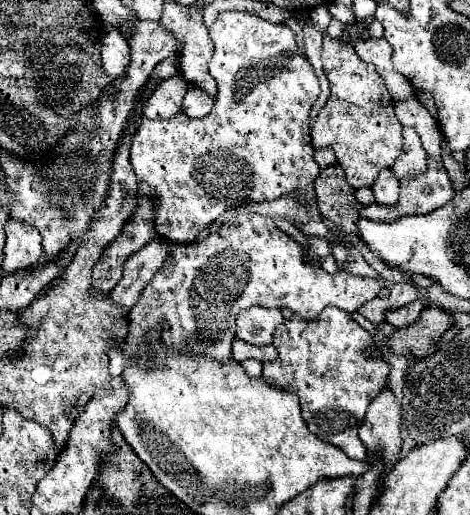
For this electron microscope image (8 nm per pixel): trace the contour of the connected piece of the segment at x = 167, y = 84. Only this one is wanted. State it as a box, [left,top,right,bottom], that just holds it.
[143,75,189,119]

